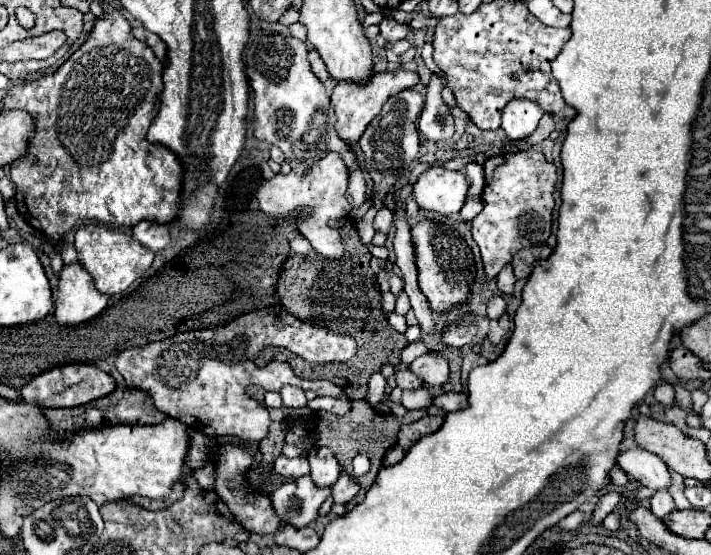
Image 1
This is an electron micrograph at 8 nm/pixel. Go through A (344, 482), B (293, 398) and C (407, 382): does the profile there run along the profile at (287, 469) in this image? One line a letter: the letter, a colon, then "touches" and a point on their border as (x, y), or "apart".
A: apart
B: apart
C: apart

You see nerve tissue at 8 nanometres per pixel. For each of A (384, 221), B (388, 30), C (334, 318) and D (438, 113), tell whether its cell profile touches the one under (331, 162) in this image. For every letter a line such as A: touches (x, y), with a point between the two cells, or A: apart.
A: apart
B: apart
C: touches (343, 246)
D: apart

